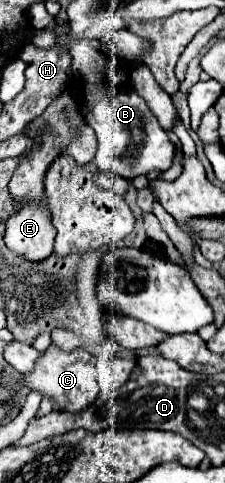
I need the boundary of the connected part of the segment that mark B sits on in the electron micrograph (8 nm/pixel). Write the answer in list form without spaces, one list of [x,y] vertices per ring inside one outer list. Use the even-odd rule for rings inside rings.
[[[68,21],[57,22],[55,32],[58,35],[57,44],[65,47],[71,56],[71,72],[77,82],[81,82],[85,92],[85,106],[83,116],[87,118],[87,124],[95,130],[99,148],[95,154],[95,164],[109,174],[121,176],[125,180],[135,180],[137,176],[149,176],[151,172],[165,172],[173,164],[175,156],[175,144],[167,136],[167,132],[161,128],[155,114],[149,110],[145,100],[129,90],[121,88],[117,92],[111,92],[105,84],[105,64],[107,58],[101,50],[99,40],[81,40],[71,38],[71,28],[66,28]],[[131,144],[131,154],[127,154],[127,148]]]

